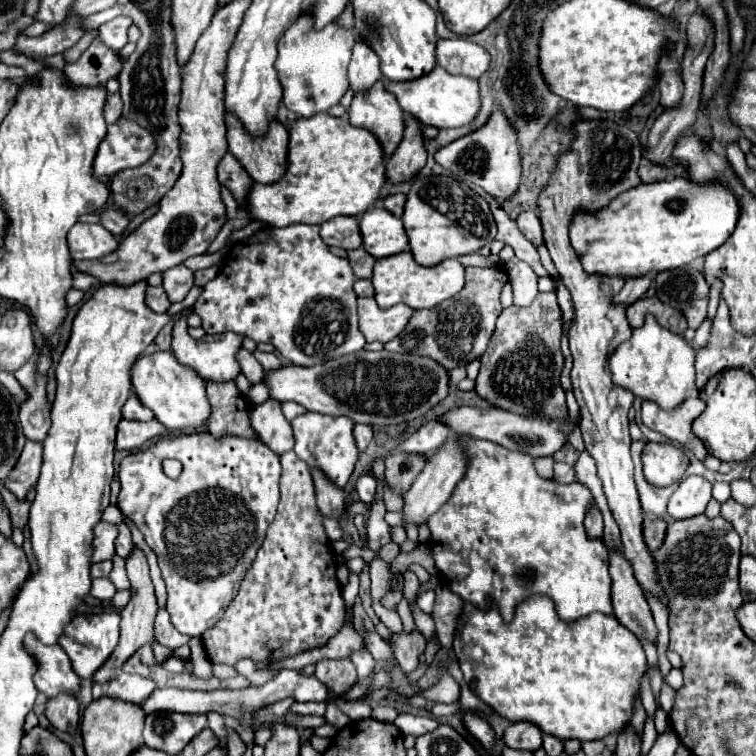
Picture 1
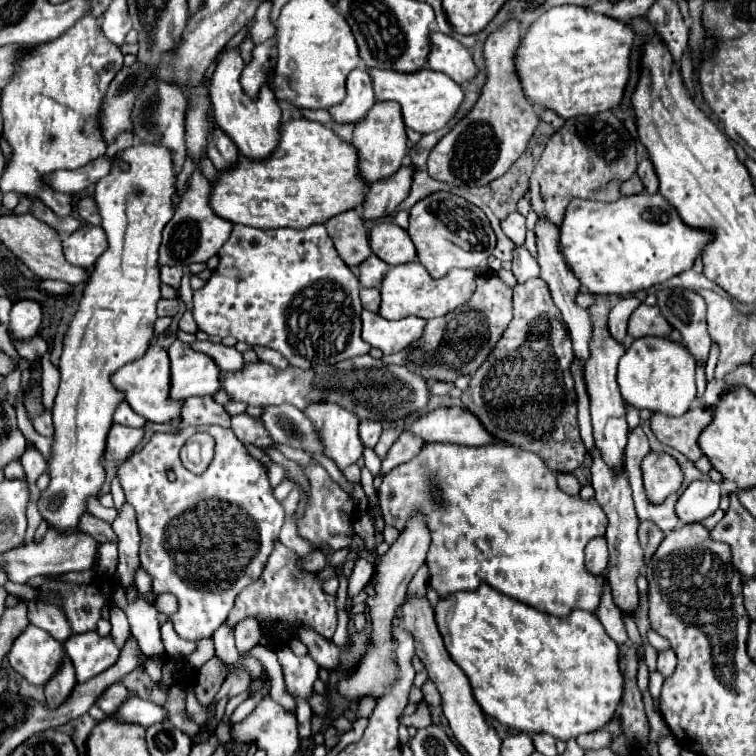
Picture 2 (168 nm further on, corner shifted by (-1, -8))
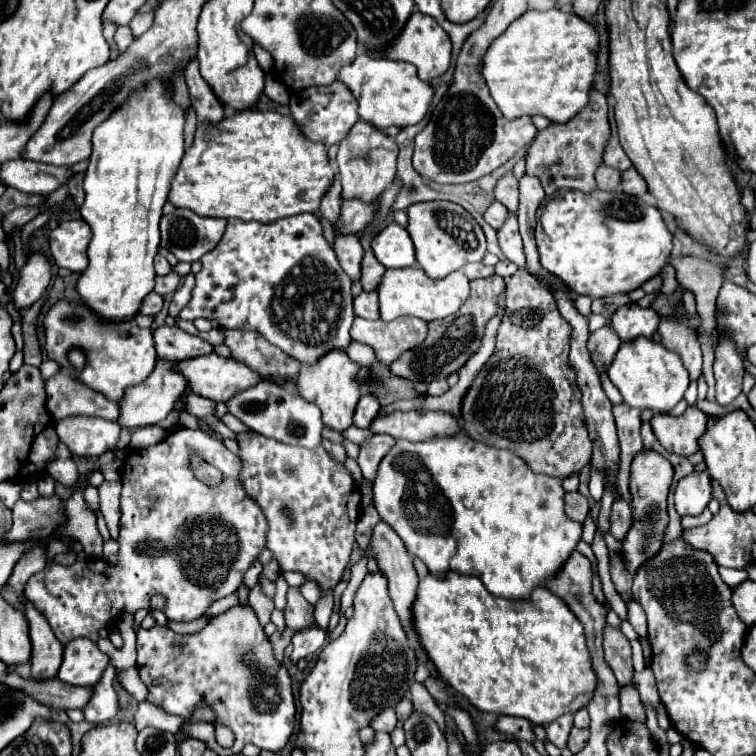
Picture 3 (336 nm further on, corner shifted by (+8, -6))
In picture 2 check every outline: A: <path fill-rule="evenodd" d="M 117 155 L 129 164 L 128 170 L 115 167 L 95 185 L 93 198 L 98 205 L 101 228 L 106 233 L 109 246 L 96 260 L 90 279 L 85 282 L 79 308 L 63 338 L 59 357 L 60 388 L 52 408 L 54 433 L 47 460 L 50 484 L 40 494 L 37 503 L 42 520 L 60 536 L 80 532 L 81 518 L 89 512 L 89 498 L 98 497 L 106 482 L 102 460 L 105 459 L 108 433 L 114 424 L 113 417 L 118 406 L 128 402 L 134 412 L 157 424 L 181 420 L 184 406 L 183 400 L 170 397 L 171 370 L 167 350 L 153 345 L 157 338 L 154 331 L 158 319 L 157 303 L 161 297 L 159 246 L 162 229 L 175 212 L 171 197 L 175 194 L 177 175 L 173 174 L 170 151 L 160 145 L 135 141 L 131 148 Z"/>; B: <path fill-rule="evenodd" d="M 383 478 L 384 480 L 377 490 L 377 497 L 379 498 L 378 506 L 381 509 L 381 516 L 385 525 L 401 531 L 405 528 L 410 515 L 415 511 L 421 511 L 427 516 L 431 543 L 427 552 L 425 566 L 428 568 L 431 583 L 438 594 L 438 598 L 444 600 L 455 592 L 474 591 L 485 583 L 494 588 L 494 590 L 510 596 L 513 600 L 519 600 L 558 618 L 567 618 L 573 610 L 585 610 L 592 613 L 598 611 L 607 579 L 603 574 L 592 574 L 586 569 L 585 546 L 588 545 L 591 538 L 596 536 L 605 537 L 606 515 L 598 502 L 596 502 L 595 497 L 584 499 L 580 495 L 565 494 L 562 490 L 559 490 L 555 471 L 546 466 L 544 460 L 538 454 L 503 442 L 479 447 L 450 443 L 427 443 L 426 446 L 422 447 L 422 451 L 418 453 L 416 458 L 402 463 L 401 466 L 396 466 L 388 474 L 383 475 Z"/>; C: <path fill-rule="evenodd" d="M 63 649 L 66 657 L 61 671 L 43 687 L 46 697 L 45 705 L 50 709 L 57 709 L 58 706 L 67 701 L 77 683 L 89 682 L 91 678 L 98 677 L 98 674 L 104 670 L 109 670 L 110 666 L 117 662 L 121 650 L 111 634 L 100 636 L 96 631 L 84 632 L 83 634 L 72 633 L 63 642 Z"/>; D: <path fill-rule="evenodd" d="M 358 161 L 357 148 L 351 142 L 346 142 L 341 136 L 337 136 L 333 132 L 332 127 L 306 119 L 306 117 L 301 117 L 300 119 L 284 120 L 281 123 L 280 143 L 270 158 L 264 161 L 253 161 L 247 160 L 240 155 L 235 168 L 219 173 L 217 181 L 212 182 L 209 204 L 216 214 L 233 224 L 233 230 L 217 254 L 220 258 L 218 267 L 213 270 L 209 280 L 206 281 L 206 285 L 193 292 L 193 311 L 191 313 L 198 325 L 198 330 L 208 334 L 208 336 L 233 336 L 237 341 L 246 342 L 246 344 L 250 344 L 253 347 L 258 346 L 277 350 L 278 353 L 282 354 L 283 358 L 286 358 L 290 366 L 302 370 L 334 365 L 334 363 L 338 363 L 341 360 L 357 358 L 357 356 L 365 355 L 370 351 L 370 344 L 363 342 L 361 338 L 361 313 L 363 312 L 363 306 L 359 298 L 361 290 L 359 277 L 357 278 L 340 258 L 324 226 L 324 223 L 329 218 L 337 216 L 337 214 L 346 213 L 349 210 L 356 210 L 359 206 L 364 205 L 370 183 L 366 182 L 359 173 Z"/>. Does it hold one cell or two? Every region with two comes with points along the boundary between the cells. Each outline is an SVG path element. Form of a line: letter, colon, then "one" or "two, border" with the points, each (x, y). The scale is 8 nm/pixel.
A: two, border (153, 345), (144, 355), (128, 360), (111, 376), (111, 382), (124, 392), (125, 400)
B: one
C: two, border (66, 657), (70, 661), (77, 682)
D: two, border (323, 224), (312, 224), (302, 229), (287, 226), (261, 229), (250, 225), (233, 225)

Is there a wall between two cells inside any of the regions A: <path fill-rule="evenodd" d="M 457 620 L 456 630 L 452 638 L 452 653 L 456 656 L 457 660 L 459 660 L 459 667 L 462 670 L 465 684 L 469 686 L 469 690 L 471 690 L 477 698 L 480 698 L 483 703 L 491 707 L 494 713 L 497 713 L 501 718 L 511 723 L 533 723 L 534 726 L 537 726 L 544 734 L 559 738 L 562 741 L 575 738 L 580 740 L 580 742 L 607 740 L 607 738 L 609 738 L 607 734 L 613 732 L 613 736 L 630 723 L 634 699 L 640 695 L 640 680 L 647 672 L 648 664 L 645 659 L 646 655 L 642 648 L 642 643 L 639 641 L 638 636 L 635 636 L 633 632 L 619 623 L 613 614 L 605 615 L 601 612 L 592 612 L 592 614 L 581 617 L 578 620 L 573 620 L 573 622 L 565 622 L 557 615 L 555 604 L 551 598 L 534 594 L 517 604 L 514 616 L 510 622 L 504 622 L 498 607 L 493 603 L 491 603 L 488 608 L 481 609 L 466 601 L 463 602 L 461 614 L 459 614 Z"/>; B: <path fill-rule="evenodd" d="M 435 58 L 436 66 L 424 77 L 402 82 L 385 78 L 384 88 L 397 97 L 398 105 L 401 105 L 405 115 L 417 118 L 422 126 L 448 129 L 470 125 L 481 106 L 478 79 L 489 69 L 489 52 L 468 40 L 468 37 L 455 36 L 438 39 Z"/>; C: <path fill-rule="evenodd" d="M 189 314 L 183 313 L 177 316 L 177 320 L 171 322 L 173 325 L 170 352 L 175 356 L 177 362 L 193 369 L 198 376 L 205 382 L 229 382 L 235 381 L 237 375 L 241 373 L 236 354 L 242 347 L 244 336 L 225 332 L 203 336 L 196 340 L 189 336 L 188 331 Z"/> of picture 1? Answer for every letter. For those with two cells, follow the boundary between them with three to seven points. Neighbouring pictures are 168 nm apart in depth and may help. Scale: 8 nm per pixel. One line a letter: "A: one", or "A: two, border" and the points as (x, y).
A: one
B: two, border (436, 65), (444, 67), (451, 73), (467, 75), (477, 79)
C: one

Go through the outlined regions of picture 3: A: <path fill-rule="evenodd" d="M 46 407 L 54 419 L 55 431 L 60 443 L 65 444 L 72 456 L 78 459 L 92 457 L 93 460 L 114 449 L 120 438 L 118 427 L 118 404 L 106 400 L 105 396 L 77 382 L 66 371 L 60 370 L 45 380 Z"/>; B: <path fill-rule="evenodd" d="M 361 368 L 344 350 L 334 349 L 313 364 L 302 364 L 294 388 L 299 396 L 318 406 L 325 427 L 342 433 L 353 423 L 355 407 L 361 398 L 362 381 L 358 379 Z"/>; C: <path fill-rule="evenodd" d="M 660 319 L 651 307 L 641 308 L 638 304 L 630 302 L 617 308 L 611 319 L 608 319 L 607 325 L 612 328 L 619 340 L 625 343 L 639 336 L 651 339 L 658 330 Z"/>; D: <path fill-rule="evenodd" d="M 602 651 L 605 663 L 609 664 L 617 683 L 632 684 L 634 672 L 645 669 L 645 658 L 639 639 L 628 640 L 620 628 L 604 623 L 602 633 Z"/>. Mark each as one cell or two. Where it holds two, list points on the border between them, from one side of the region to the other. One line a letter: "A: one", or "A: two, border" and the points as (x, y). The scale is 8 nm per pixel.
A: two, border (54, 421), (68, 415), (78, 414), (98, 416), (115, 421)
B: one
C: one
D: two, border (630, 641), (628, 643), (631, 649), (630, 659), (634, 671)

